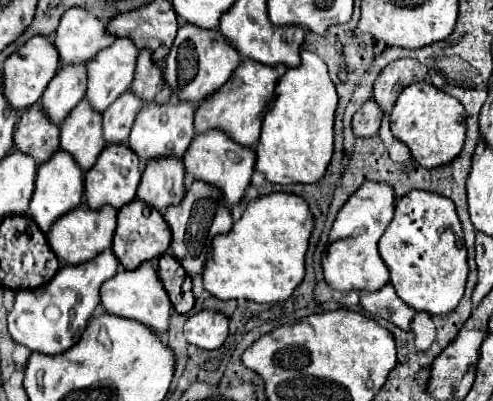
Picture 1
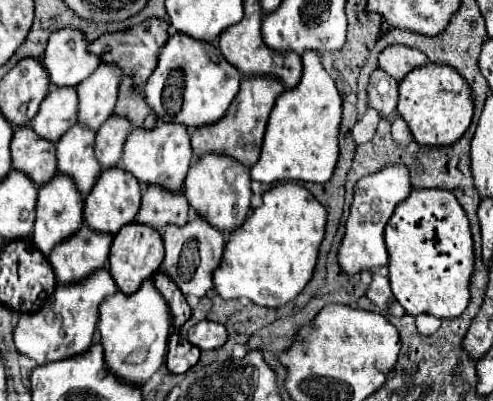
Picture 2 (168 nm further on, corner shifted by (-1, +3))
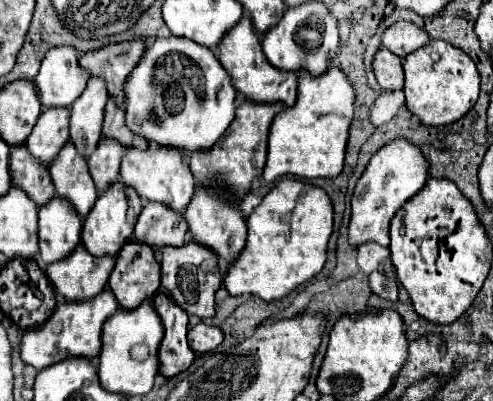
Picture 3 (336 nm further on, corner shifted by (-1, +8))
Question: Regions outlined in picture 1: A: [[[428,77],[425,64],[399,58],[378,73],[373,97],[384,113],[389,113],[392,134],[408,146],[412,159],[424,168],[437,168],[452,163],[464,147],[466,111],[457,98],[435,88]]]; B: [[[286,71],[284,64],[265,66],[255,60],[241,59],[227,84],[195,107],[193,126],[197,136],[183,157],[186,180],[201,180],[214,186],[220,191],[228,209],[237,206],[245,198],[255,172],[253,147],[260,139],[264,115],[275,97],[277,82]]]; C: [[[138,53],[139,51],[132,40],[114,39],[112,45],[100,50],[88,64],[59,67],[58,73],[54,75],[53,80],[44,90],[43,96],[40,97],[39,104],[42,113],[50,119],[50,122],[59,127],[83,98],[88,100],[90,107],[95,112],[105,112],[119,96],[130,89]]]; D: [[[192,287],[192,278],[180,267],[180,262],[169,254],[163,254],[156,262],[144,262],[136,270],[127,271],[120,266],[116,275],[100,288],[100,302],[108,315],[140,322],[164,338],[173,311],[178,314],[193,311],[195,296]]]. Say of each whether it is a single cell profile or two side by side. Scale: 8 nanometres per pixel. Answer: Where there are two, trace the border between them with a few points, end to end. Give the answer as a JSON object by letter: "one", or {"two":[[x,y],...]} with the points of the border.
{"A":{"two":[[427,80],[410,83],[397,96],[390,113]]},"B":{"two":[[197,135],[215,128],[221,130],[236,143],[252,149]]},"C":{"two":[[85,65],[86,81],[85,97]]},"D":{"two":[[156,262],[156,275],[173,310]]}}

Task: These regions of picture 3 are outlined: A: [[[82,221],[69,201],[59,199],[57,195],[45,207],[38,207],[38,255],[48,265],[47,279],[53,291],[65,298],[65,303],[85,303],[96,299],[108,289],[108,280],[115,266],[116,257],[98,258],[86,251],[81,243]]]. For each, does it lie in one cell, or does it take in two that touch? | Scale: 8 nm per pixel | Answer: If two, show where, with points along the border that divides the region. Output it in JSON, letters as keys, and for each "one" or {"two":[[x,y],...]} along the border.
{"A":{"two":[[80,242],[66,258],[48,265]]}}

